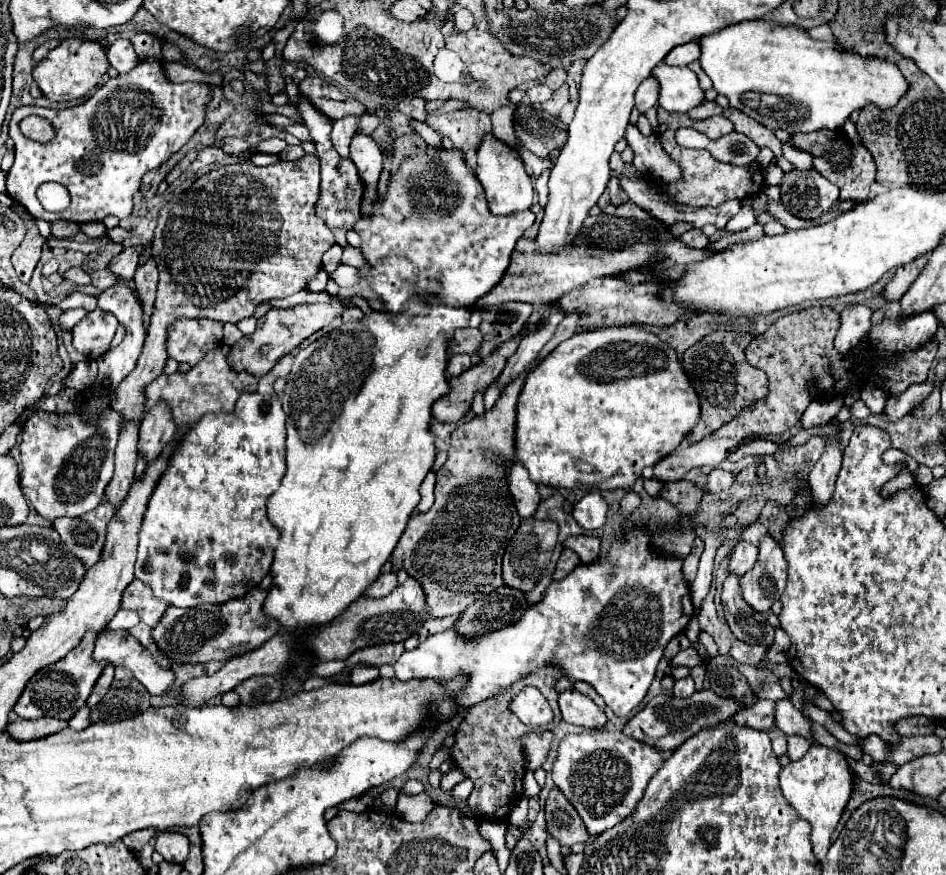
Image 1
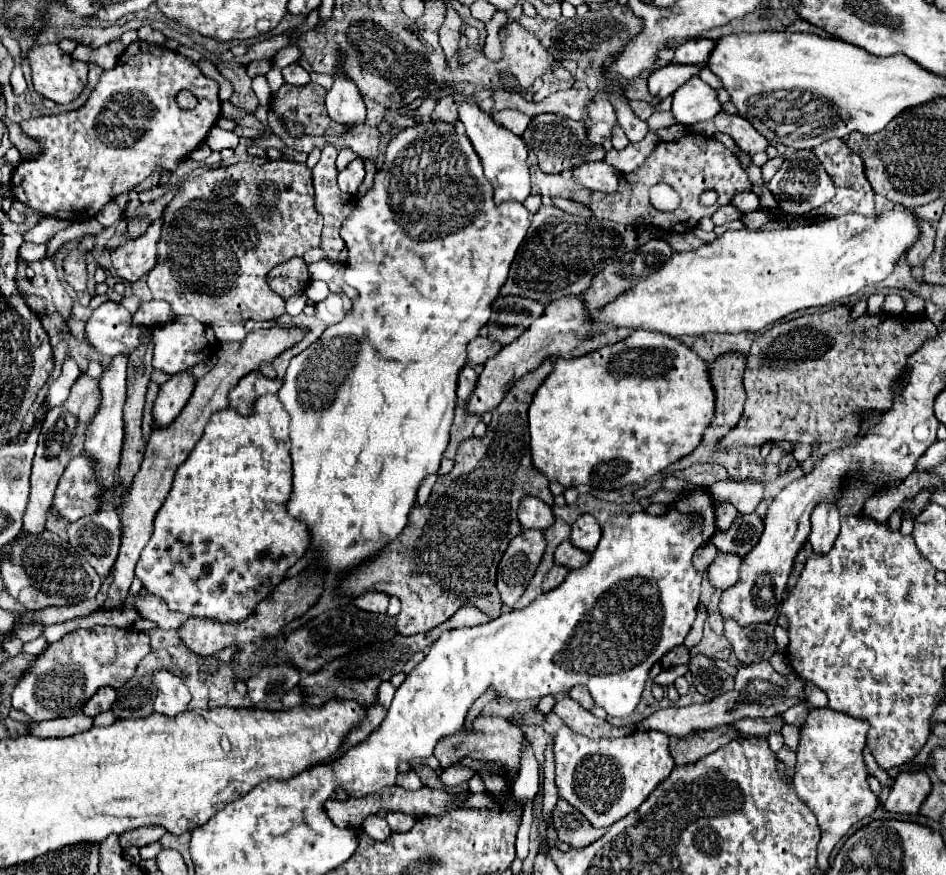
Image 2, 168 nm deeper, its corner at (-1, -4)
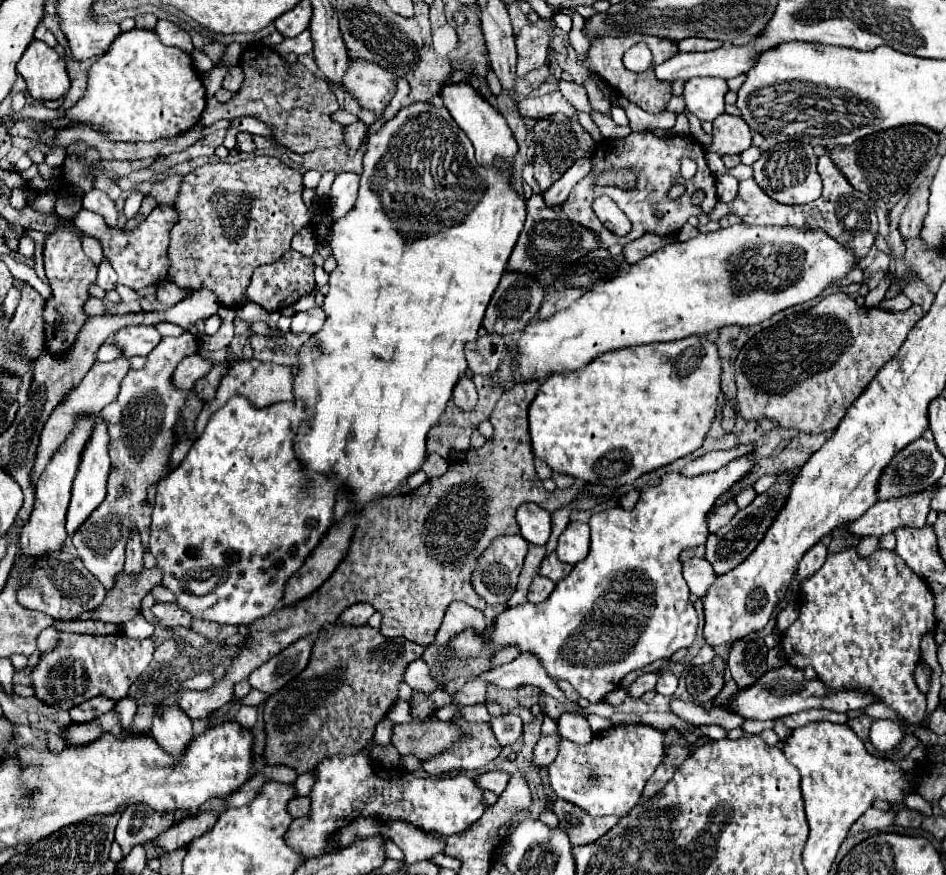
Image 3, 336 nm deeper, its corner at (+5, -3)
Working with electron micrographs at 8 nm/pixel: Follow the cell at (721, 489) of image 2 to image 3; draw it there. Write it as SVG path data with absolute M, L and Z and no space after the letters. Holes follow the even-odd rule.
M744 486L744 488L742 488L734 497L734 501L736 502L738 509L743 509L747 507L756 496L758 496L758 494L756 494L754 486Z

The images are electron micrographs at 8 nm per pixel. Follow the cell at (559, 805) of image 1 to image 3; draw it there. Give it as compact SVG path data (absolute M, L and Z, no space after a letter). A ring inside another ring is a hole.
M558 798L554 800L554 814L560 820L560 828L570 836L572 846L590 844L604 836L612 826L618 824L620 818L616 816L604 816L604 818L592 818L590 814L582 812L582 808Z

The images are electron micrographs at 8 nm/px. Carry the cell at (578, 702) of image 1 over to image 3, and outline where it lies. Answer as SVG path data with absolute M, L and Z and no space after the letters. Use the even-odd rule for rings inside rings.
M564 712L558 718L558 732L562 738L568 738L578 744L588 744L594 738L594 732L590 730L586 718L574 712Z

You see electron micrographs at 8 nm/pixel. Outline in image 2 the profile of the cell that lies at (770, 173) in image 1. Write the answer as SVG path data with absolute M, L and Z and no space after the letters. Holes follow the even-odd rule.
M780 155L780 157L774 157L774 159L770 159L770 161L766 161L760 169L762 169L762 179L764 181L770 181L772 179L772 175L778 171L778 167L780 167L780 163L784 161L784 155Z

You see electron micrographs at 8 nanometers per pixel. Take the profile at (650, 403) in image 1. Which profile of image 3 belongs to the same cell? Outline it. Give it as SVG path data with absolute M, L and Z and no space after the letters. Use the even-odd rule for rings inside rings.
M690 336L688 340L678 340L678 342L674 340L674 344L642 344L642 348L622 348L622 352L606 352L606 356L600 356L598 360L594 360L594 364L586 364L586 368L582 368L582 372L568 372L568 374L554 372L554 376L548 376L542 382L542 386L528 410L532 452L534 452L534 458L544 460L552 468L552 472L580 478L592 486L632 484L642 474L652 472L660 466L666 466L682 456L688 456L702 446L704 436L710 430L710 424L716 416L718 396L720 396L720 358L718 358L716 344L708 342L706 338Z

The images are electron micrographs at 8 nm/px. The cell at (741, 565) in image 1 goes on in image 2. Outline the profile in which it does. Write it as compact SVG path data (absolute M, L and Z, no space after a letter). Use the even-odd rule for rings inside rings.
M718 553L718 557L708 565L708 581L716 589L728 589L736 583L738 571L740 571L742 559L732 555L732 553Z

